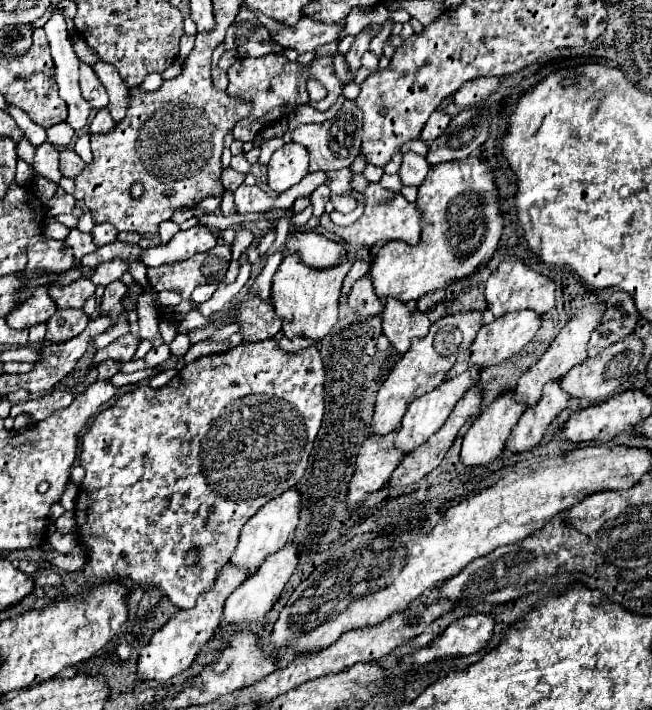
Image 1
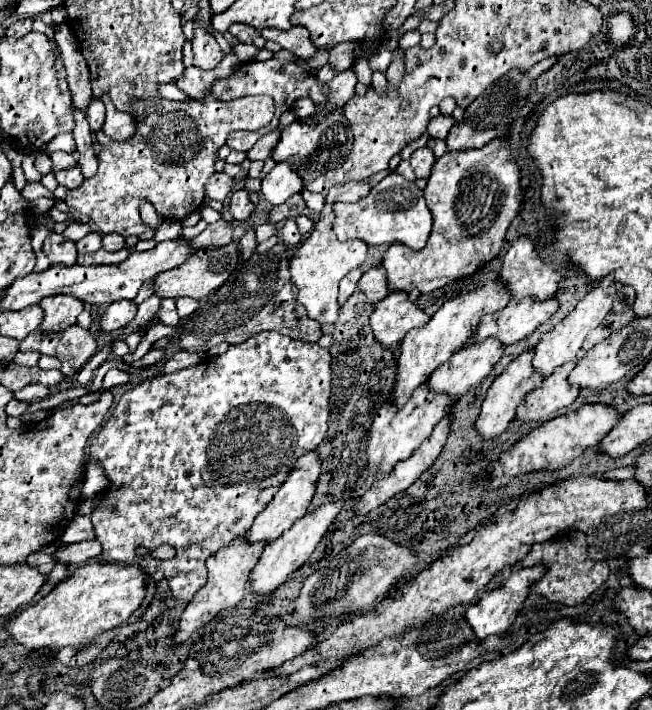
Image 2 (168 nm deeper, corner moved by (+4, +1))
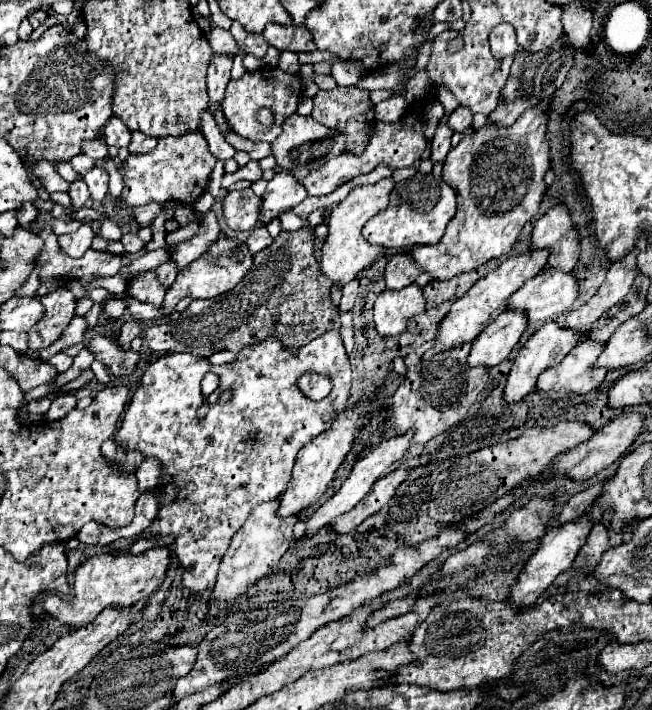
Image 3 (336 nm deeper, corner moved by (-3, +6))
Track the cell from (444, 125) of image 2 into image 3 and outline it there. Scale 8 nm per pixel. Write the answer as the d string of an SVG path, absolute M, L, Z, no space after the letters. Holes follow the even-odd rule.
M458 107L454 113L450 113L448 117L448 127L452 131L464 131L472 125L472 111L468 111L468 107Z

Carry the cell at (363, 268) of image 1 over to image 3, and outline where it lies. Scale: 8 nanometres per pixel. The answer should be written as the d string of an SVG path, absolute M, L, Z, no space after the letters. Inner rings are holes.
M352 279L342 287L342 301L340 301L340 311L350 311L354 307L354 299L358 295L358 279Z

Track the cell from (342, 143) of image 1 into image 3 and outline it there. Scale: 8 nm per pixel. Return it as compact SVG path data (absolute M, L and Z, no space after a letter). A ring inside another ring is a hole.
M294 113L292 117L288 117L284 121L282 133L272 143L272 155L276 157L278 167L290 169L290 171L298 171L302 167L306 167L308 171L320 169L328 159L340 155L344 149L346 149L346 133L324 127L324 125L316 123L312 117L302 117L298 113Z

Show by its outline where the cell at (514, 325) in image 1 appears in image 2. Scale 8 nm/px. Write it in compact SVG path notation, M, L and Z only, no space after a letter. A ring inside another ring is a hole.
M533 296L511 300L503 310L481 318L481 324L473 340L481 342L489 336L495 336L505 346L515 344L529 336L539 324L549 320L557 310L559 304L555 298L549 298L545 302L533 300Z

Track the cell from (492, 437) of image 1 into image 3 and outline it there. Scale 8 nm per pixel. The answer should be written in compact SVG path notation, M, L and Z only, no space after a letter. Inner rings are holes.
M548 321L544 323L530 339L528 343L520 349L518 357L514 359L514 365L506 377L506 387L504 387L504 403L506 405L516 405L520 403L528 393L534 391L536 387L536 379L540 373L544 373L546 369L550 367L556 367L562 363L564 355L568 355L574 347L576 347L576 341L578 341L578 335L576 331L568 331L568 329L562 329L558 323L554 321Z

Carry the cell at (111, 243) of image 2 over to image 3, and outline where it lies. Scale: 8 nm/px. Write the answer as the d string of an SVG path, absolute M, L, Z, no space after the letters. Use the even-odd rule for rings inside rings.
M126 233L126 235L122 235L120 241L122 241L126 253L136 253L136 251L140 251L144 247L144 243L138 239L136 233Z

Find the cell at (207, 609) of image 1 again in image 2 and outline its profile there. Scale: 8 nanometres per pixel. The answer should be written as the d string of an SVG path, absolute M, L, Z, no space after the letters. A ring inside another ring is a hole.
M247 534L239 536L237 540L233 540L233 544L227 544L225 548L219 548L213 556L209 556L207 560L207 572L209 572L209 580L207 584L193 596L193 600L189 602L189 606L183 612L183 618L179 622L179 632L175 634L175 642L183 642L189 638L189 634L193 634L195 630L203 628L207 622L211 622L219 612L227 610L229 606L237 606L249 588L249 572L253 570L253 566L257 564L261 552L263 552L265 544L249 544Z

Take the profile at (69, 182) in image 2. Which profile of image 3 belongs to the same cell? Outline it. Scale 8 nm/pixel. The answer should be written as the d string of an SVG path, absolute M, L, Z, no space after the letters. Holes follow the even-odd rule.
M76 179L76 181L72 181L68 193L70 193L72 203L74 203L76 207L82 207L82 205L90 199L90 191L88 191L88 185L84 183L84 179Z

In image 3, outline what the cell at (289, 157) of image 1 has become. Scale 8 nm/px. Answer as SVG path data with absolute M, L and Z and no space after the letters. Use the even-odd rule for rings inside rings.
M278 171L274 177L268 181L268 189L262 197L262 213L260 213L260 223L268 223L274 217L278 217L284 209L292 209L298 203L306 199L304 185L294 179L290 171Z

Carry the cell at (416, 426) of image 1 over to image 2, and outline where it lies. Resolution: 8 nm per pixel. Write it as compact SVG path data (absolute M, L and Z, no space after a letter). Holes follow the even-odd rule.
M483 340L481 344L465 344L457 356L451 356L439 366L429 380L429 388L435 392L447 392L451 398L459 398L477 386L501 360L503 348L497 340Z

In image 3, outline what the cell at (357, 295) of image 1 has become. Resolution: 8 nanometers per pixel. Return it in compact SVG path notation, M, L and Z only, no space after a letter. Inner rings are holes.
M398 253L386 263L386 269L384 269L386 289L402 289L402 287L414 283L420 273L422 271L418 267L414 267L408 253Z

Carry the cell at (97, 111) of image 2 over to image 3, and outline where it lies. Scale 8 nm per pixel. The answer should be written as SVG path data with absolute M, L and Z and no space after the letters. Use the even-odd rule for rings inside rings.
M112 115L108 119L108 123L104 125L104 139L106 139L108 145L128 147L128 143L130 143L130 129L122 123L122 119Z

